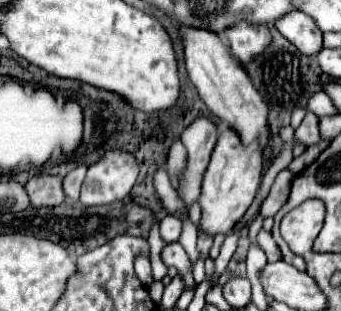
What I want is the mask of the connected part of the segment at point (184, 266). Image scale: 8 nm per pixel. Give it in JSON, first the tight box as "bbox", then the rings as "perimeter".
{"bbox":[162,245,196,291],"perimeter":[[[166,245],[162,249],[162,261],[168,265],[168,267],[176,267],[178,269],[178,275],[182,277],[184,281],[185,291],[191,290],[196,286],[193,273],[192,273],[192,261],[184,247],[182,245]]]}

